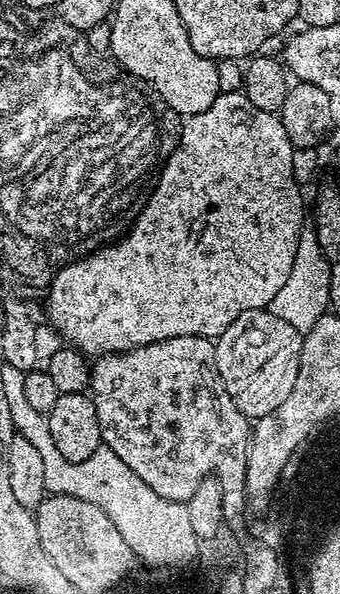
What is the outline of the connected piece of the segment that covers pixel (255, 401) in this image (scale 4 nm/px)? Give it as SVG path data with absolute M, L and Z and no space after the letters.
M269 309L240 313L240 317L236 317L236 321L232 321L232 325L228 325L228 329L218 336L214 343L214 360L218 366L218 376L222 378L222 388L226 391L227 400L240 409L247 419L257 421L265 414L272 413L292 392L300 365L303 338L303 332L292 329L292 325L280 321L280 317L272 317Z

